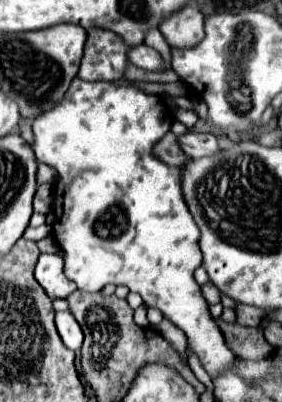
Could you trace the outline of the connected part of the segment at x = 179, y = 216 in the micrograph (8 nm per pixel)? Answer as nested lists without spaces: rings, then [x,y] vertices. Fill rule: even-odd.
[[[78,76],[72,80],[64,100],[54,106],[52,110],[46,110],[44,114],[40,114],[34,122],[32,122],[32,132],[34,132],[34,154],[38,158],[38,162],[50,164],[58,170],[58,178],[54,184],[54,240],[56,244],[62,248],[64,252],[64,274],[76,282],[80,292],[98,292],[100,288],[104,288],[106,284],[116,284],[116,286],[126,286],[130,292],[136,292],[142,296],[146,306],[158,308],[164,318],[168,318],[176,328],[180,328],[186,338],[188,338],[188,348],[198,356],[202,368],[208,372],[210,378],[218,378],[220,374],[226,374],[228,370],[232,370],[236,366],[236,356],[234,352],[226,346],[224,336],[220,334],[220,328],[216,326],[216,320],[210,316],[208,310],[208,302],[202,298],[200,294],[200,286],[194,280],[194,270],[202,264],[202,252],[198,246],[200,240],[200,230],[196,226],[196,222],[192,220],[188,206],[184,202],[182,196],[182,186],[180,186],[180,168],[176,166],[168,166],[164,162],[160,162],[158,158],[152,156],[152,146],[166,134],[170,132],[172,120],[174,120],[174,112],[164,106],[166,102],[162,102],[160,96],[156,94],[146,94],[134,86],[114,86],[110,82],[84,82]]]

